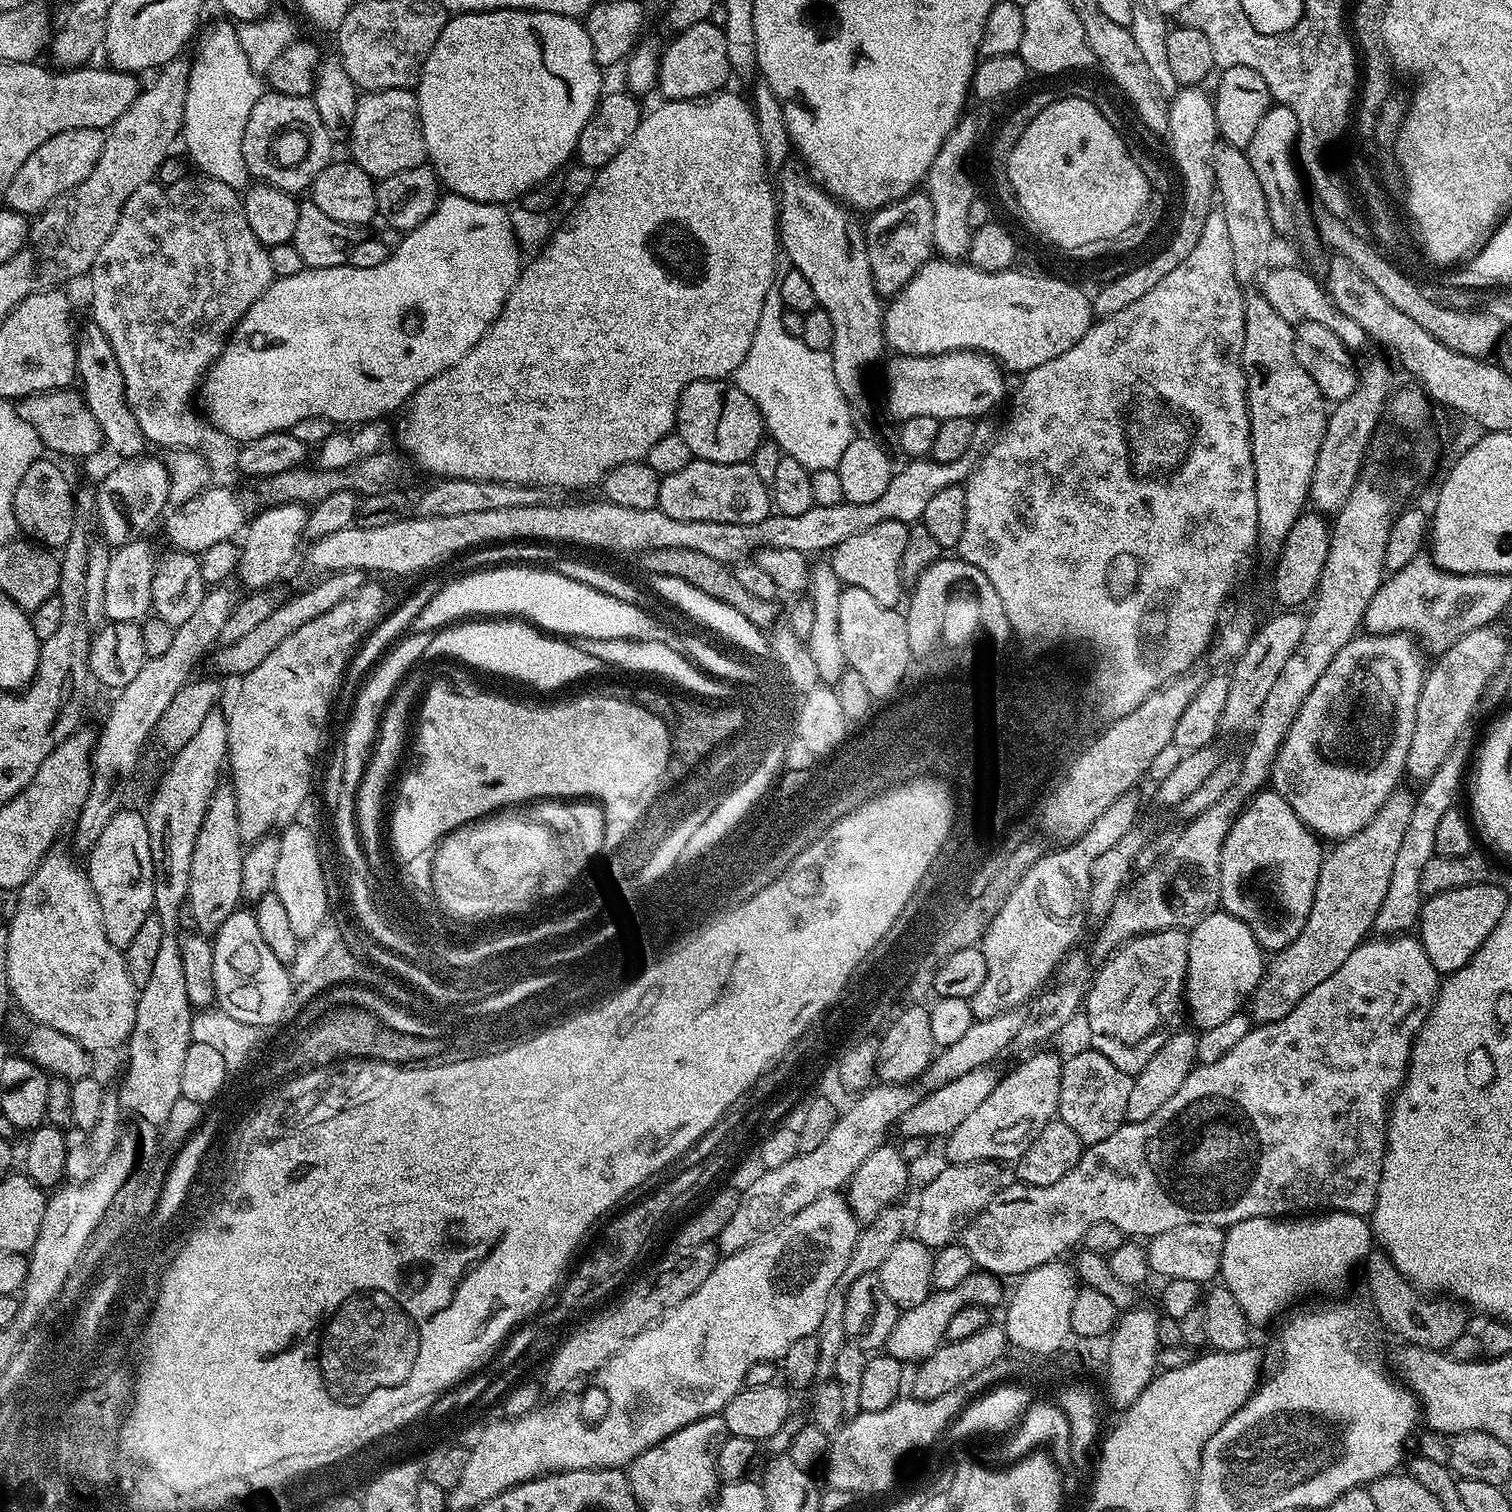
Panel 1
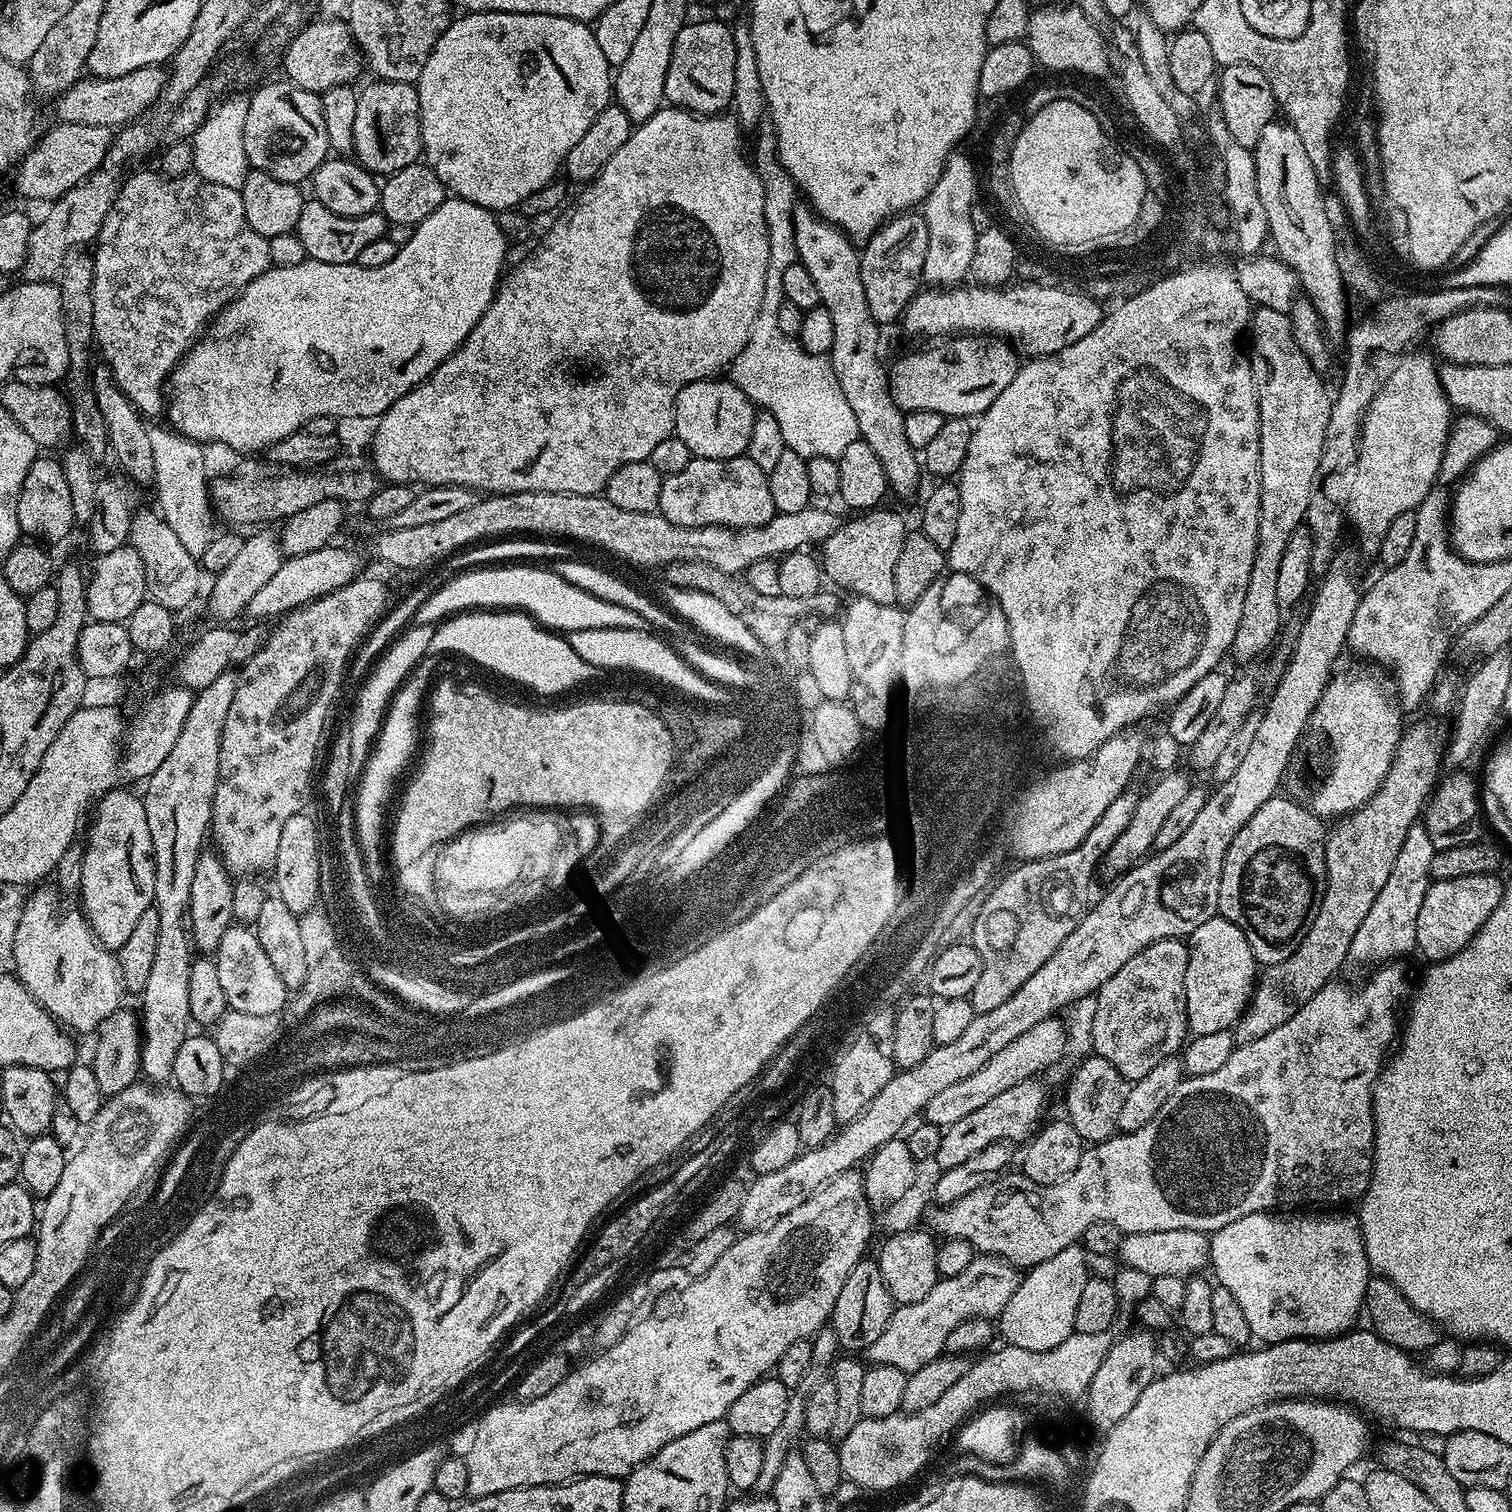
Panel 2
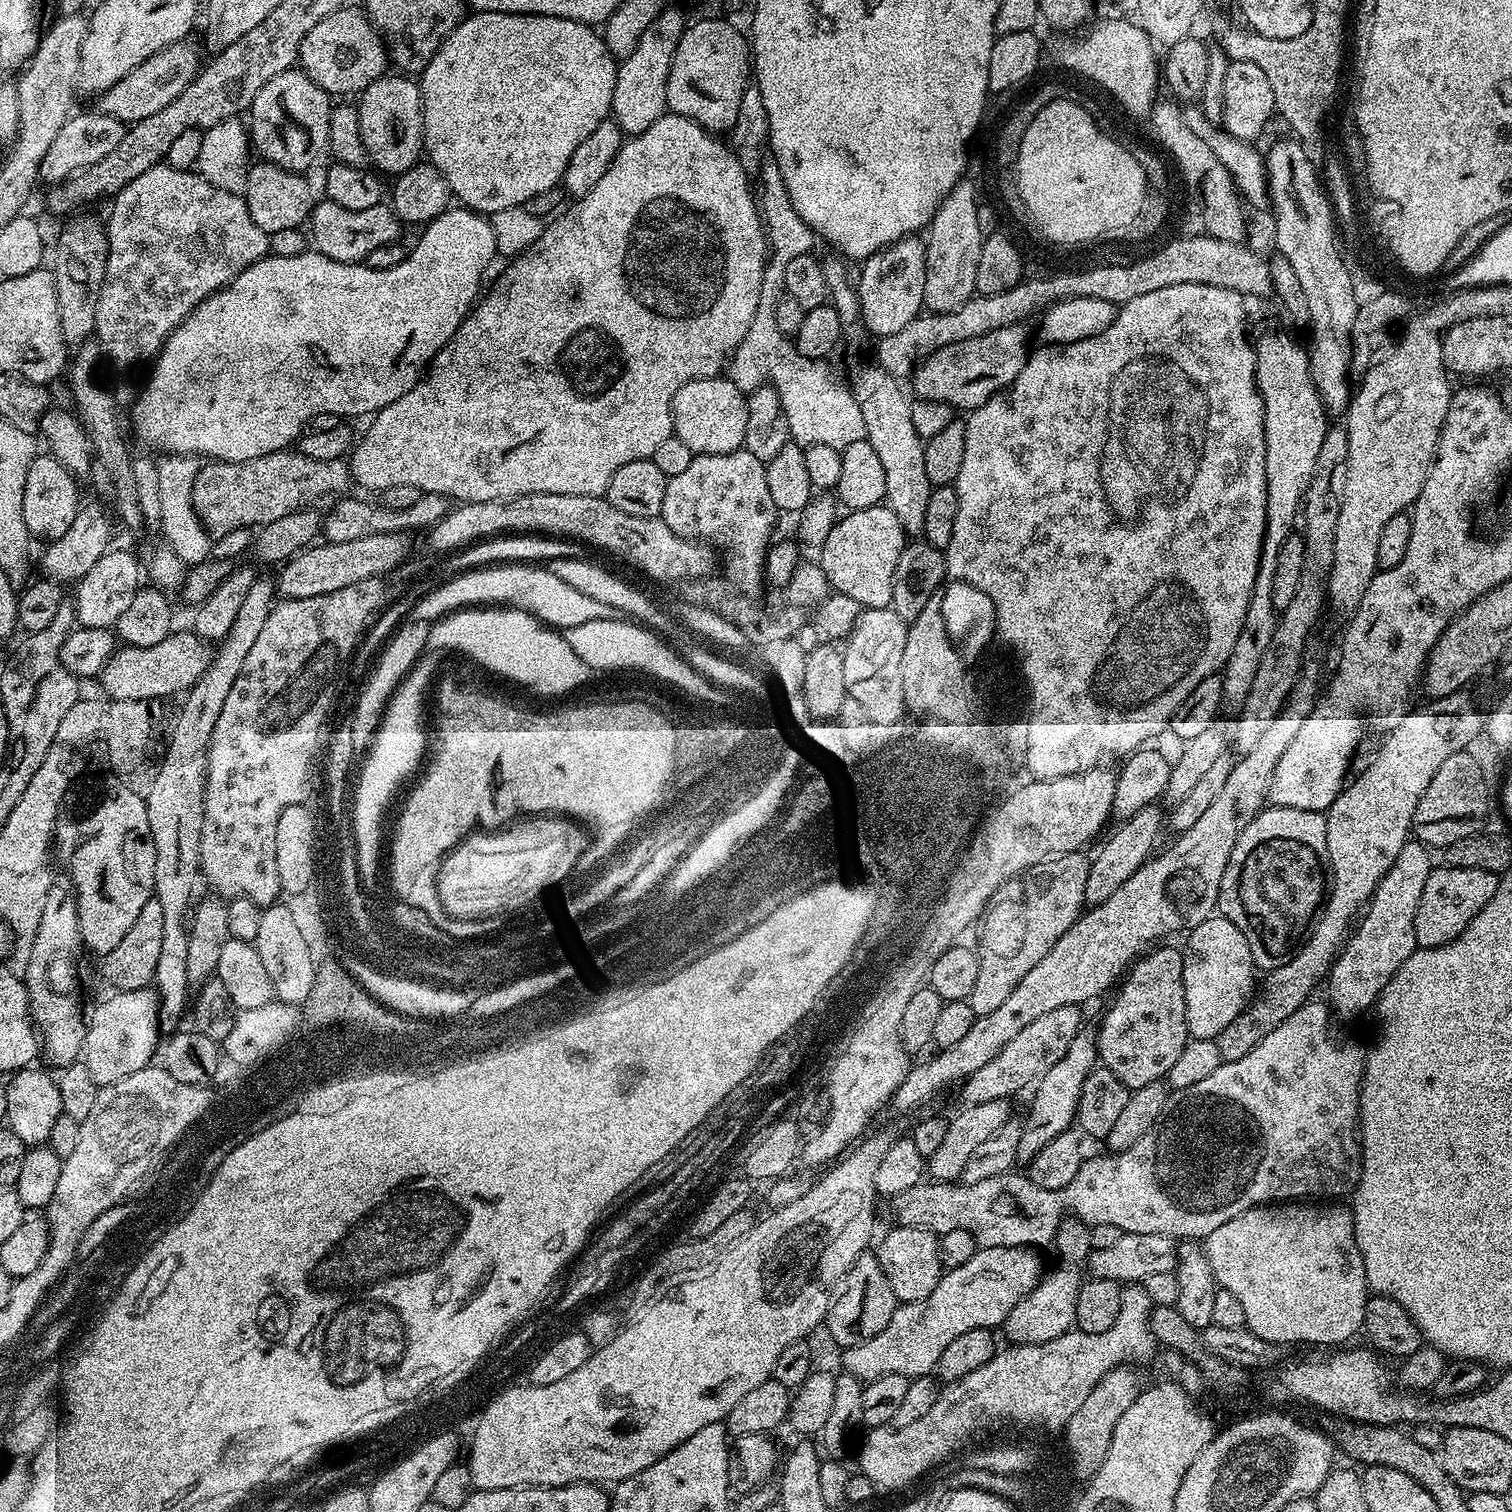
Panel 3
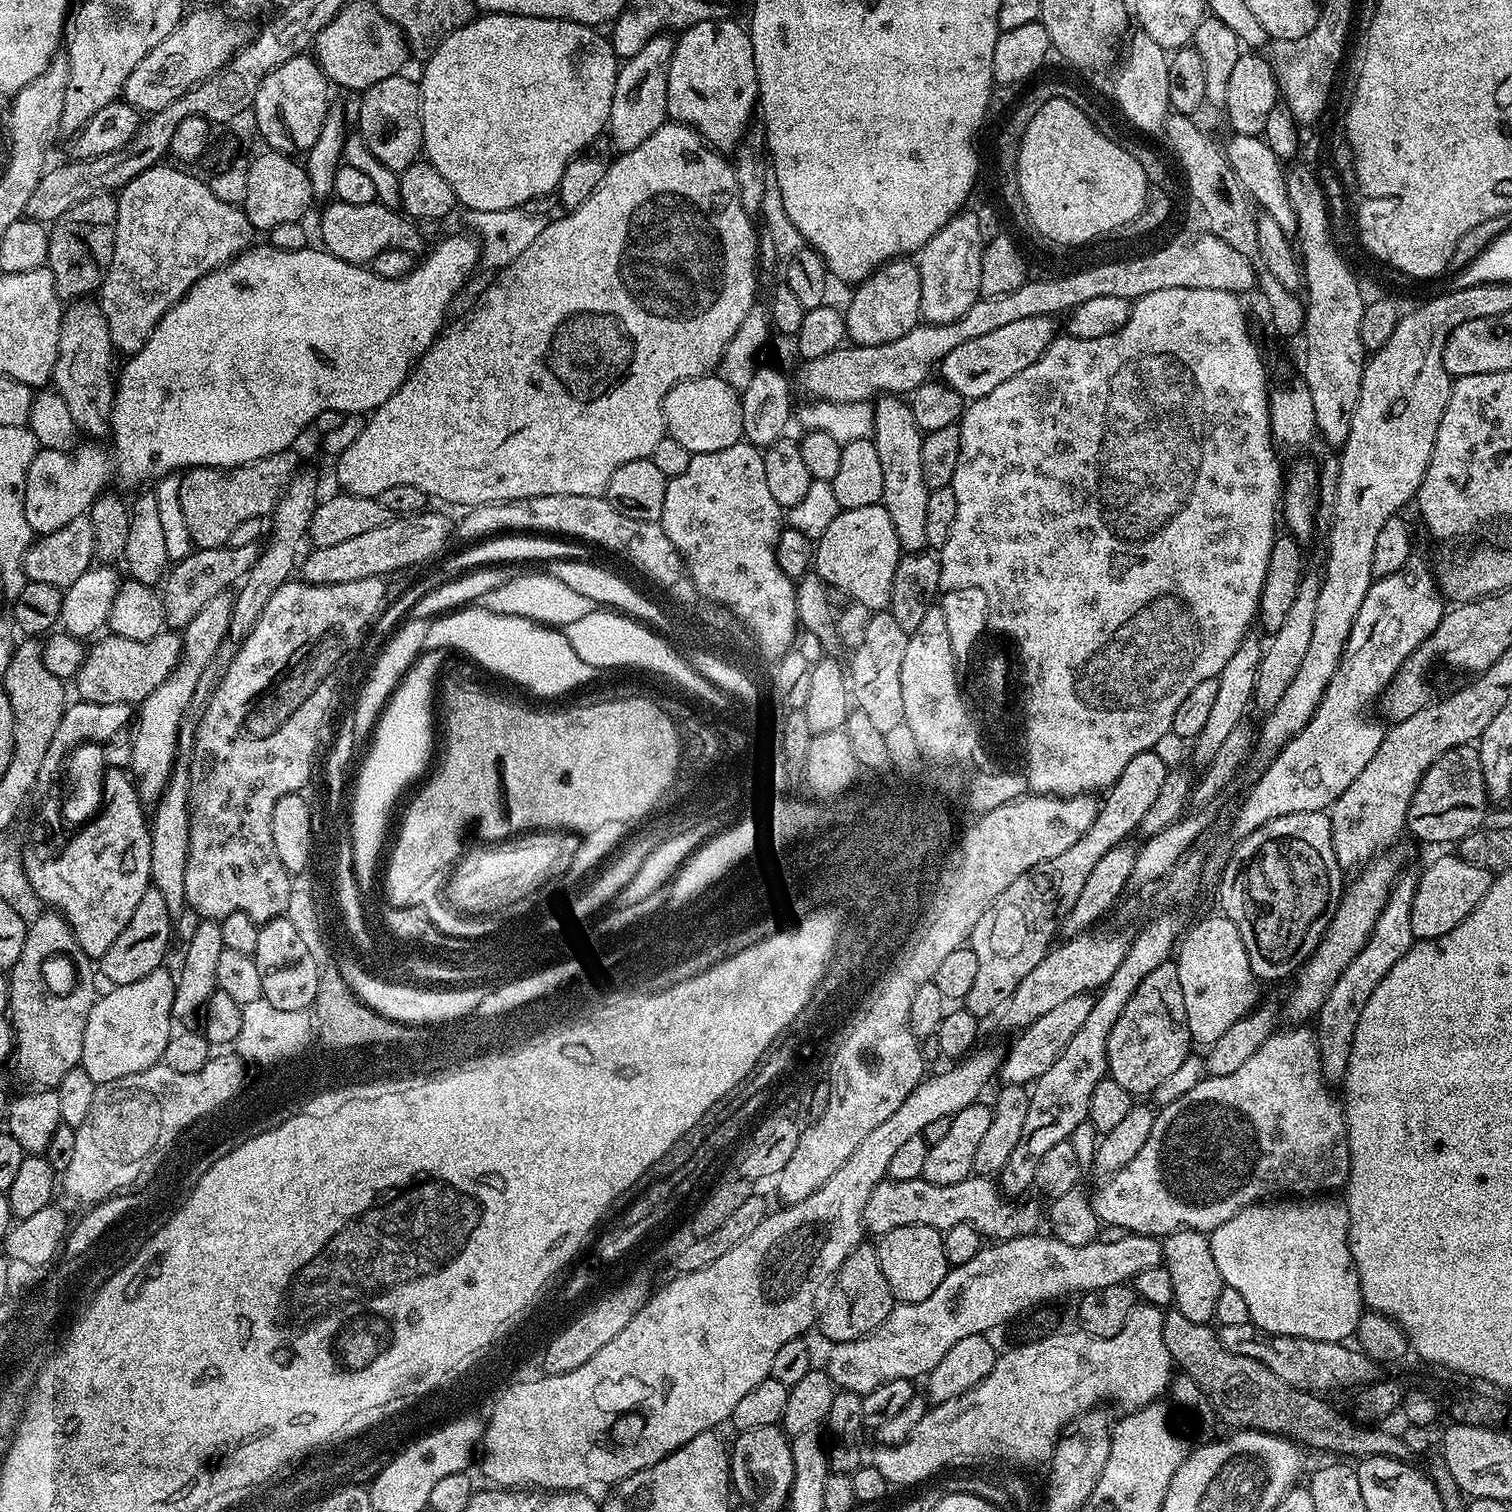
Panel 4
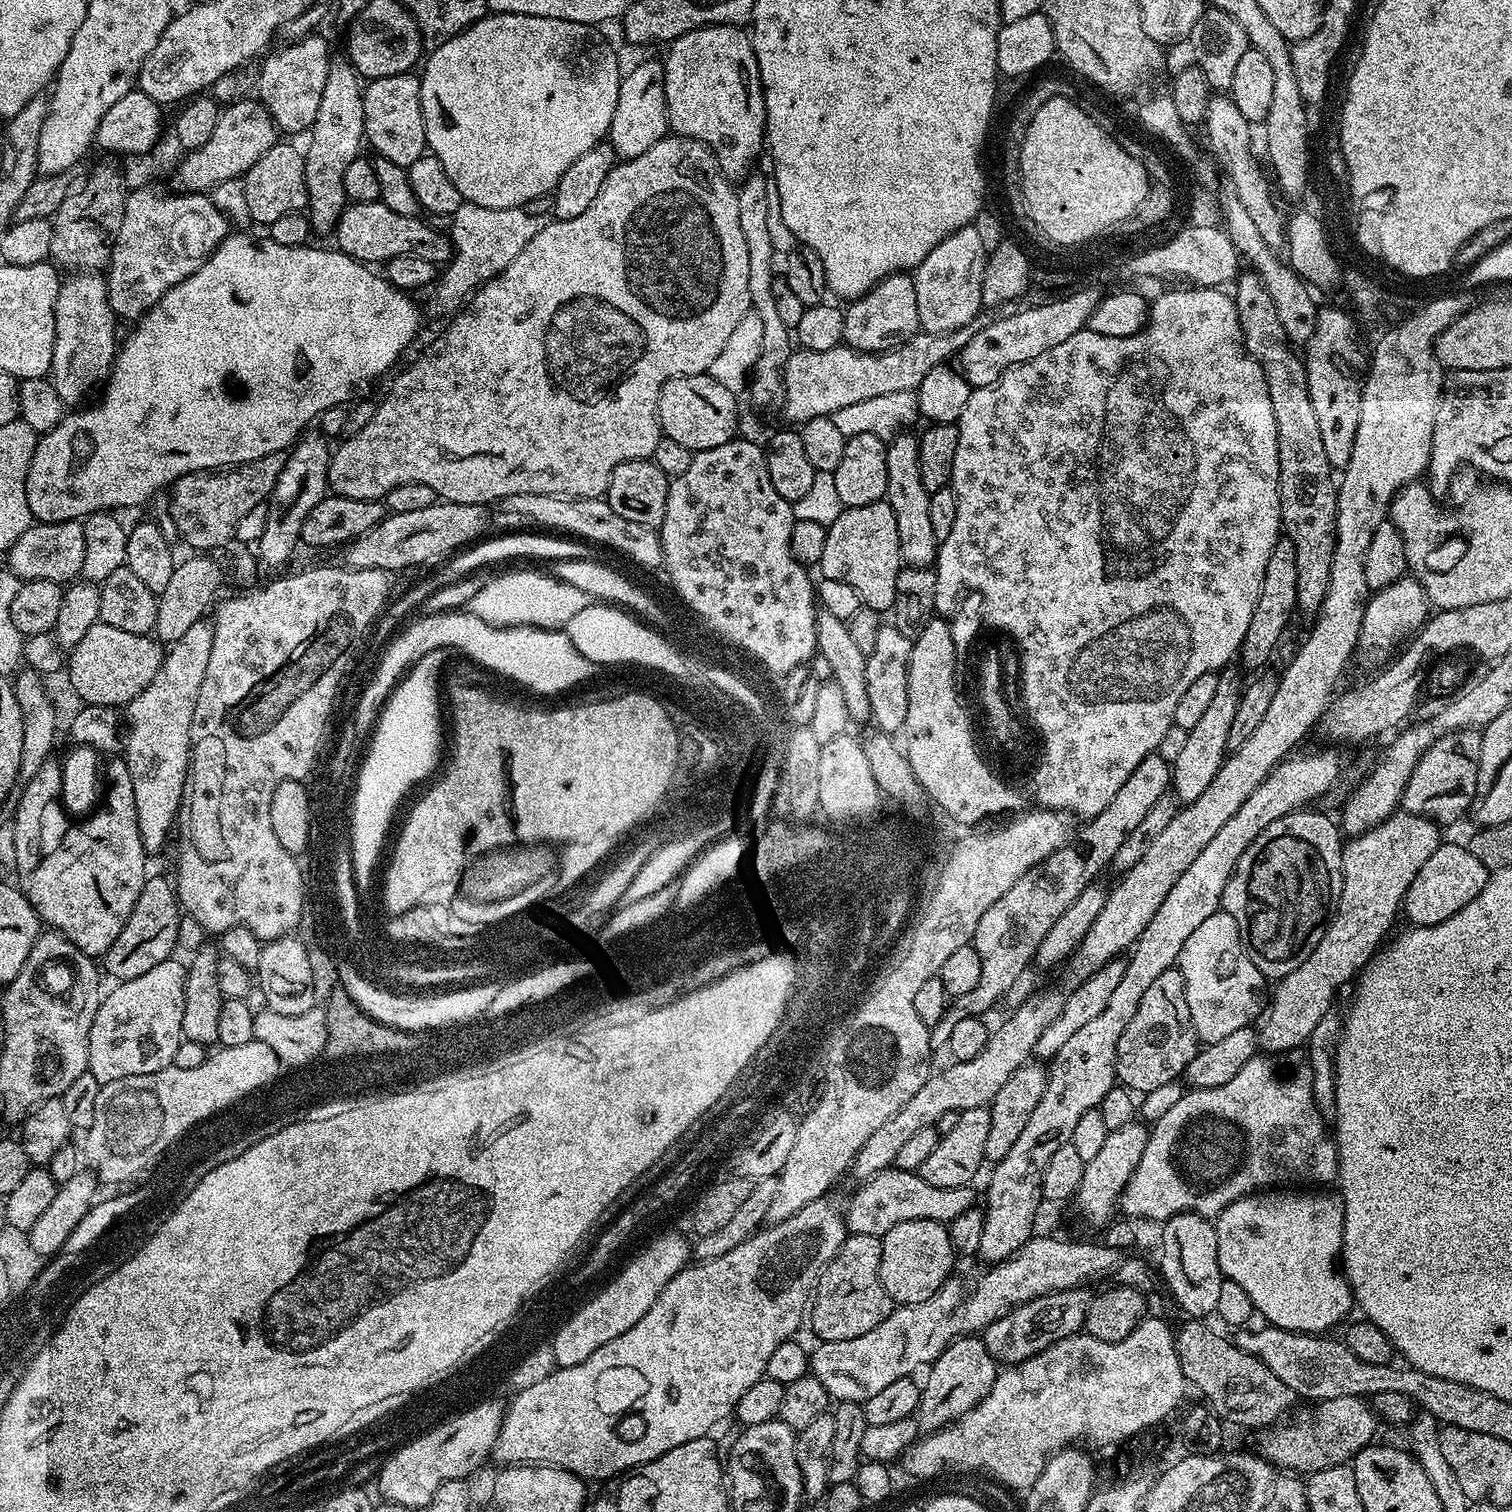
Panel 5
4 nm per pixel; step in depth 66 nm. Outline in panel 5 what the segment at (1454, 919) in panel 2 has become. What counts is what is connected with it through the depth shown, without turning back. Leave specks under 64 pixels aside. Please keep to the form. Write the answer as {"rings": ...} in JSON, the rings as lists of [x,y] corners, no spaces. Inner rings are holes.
{"rings":[[[1442,842],[1426,858],[1426,863],[1418,874],[1414,874],[1414,882],[1410,882],[1410,890],[1406,890],[1402,905],[1403,915],[1408,915],[1408,924],[1421,928],[1434,926],[1438,922],[1446,922],[1450,914],[1458,914],[1462,906],[1474,902],[1478,894],[1482,894],[1482,886],[1486,886],[1489,870],[1470,854],[1470,850],[1463,844],[1448,844]]]}

